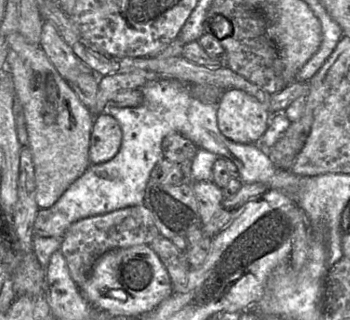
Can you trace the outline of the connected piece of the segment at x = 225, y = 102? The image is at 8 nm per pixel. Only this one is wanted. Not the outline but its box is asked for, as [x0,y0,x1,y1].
[217,89,270,143]

